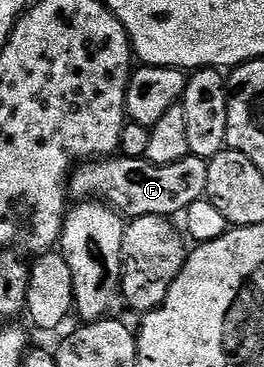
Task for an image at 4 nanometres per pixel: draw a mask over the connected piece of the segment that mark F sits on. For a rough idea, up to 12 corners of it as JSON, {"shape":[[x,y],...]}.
{"shape":[[94,158],[75,200],[122,217],[175,217],[205,196],[208,161]]}

